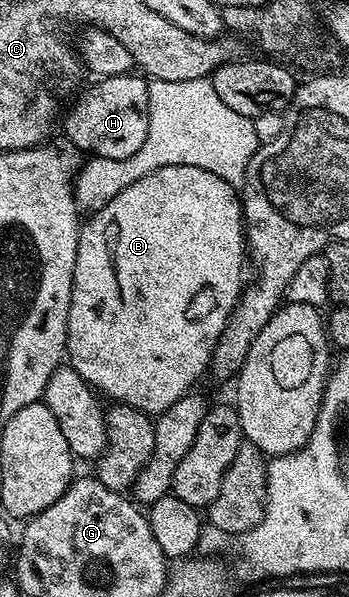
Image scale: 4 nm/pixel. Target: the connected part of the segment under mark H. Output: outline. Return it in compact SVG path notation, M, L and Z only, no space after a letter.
M139 73L109 75L95 81L62 116L66 142L100 159L124 159L132 155L145 141L147 132L147 85L148 80Z

